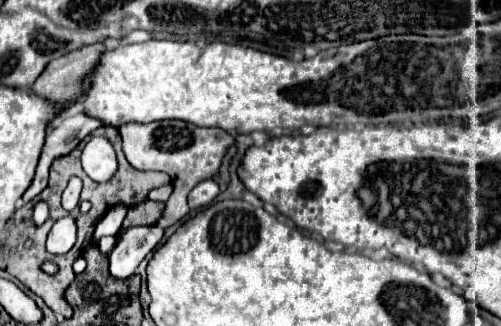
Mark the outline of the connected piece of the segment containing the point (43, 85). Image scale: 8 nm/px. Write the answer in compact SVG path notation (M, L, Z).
M91 43L89 47L81 47L79 51L71 51L71 55L63 55L59 59L53 59L45 67L43 75L39 75L39 79L33 83L33 87L31 87L33 95L39 95L41 99L45 99L51 105L55 105L55 109L57 109L55 115L53 115L53 119L51 119L51 123L47 123L47 131L51 131L55 127L57 119L65 113L65 109L67 109L69 103L77 101L79 97L83 97L87 93L89 79L95 73L95 69L97 69L103 53L105 53L105 43Z

